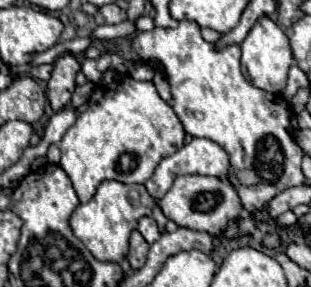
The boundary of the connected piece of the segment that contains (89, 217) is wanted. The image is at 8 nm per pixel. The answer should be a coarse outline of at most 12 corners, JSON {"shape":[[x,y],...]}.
{"shape":[[102,181],[70,227],[98,261],[122,263],[156,199]]}

